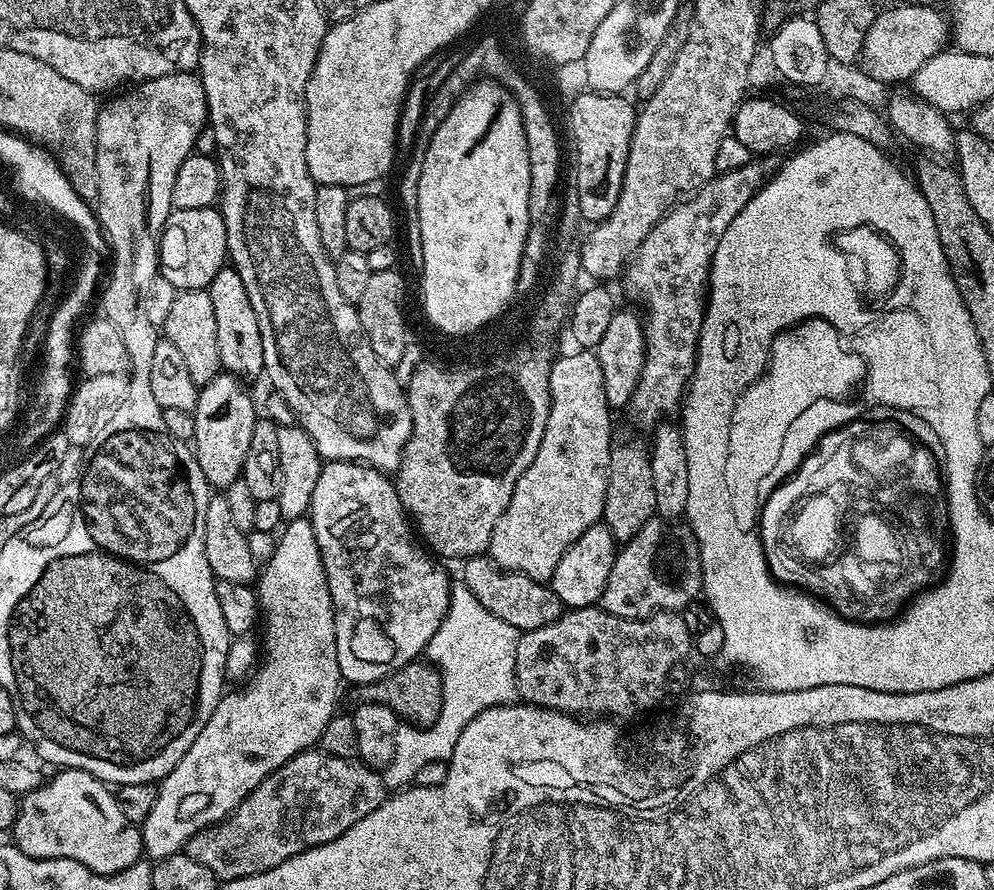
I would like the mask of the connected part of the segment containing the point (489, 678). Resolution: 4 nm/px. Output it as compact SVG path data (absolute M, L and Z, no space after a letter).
M463 579L452 580L448 613L426 649L427 659L440 673L442 710L433 724L427 726L401 723L394 758L382 768L385 789L407 788L413 781L420 786L441 784L448 773L445 762L452 759L454 746L458 746L458 738L462 738L462 730L466 730L466 726L470 726L470 722L487 708L511 704L517 699L517 639L516 628L491 613L467 588Z

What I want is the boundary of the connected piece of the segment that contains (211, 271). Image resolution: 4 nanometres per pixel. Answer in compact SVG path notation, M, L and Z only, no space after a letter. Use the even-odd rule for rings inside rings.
M219 207L199 208L198 210L182 210L173 208L172 213L166 218L164 229L160 232L160 263L159 275L166 278L177 290L190 288L207 289L208 284L218 274L220 268L225 267L228 260L228 239L226 238L226 222Z

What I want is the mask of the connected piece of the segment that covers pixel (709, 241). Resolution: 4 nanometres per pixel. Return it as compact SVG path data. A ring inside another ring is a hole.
M759 162L713 176L709 184L681 200L656 224L622 273L629 298L644 307L646 358L642 378L632 395L630 413L647 430L671 417L671 412L681 411L688 384L696 372L696 351L704 310L708 307L708 273L714 250L718 250L726 226L738 218L742 206L754 198L769 176L770 168Z

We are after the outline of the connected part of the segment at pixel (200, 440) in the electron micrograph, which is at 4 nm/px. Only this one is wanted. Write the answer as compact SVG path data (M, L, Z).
M221 374L200 388L194 418L194 445L196 461L202 466L202 474L213 489L226 490L235 480L241 479L246 450L250 450L250 438L258 419L258 404L252 401L244 389L245 381L231 374Z

